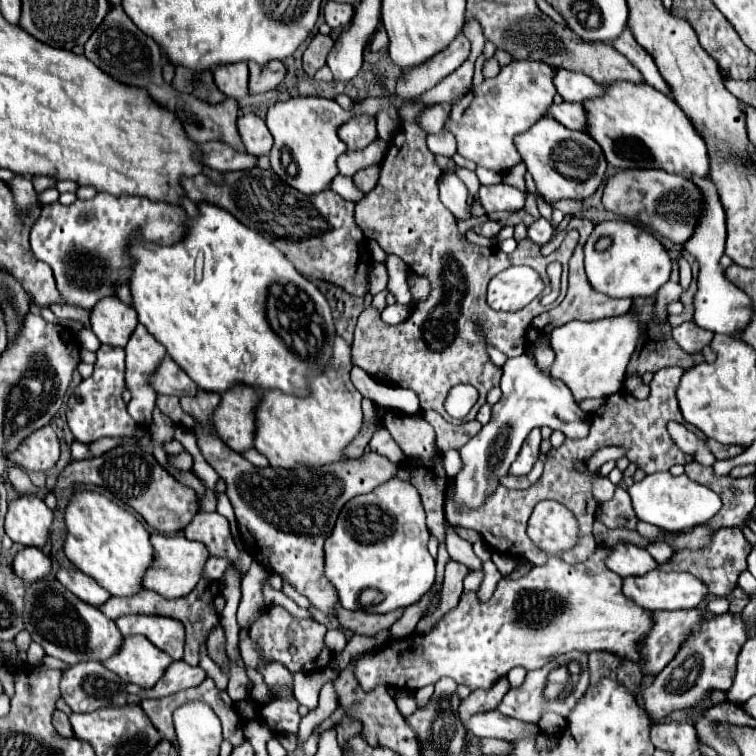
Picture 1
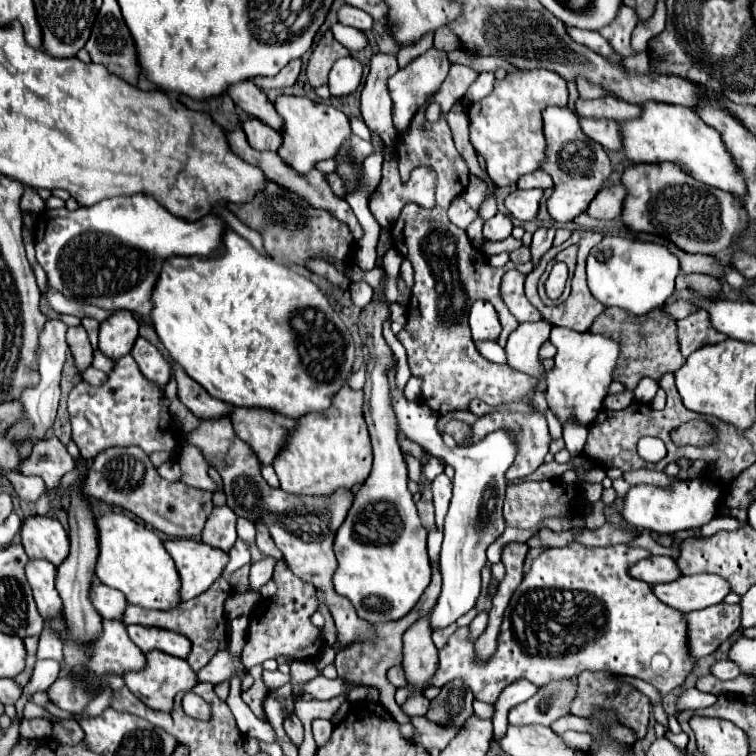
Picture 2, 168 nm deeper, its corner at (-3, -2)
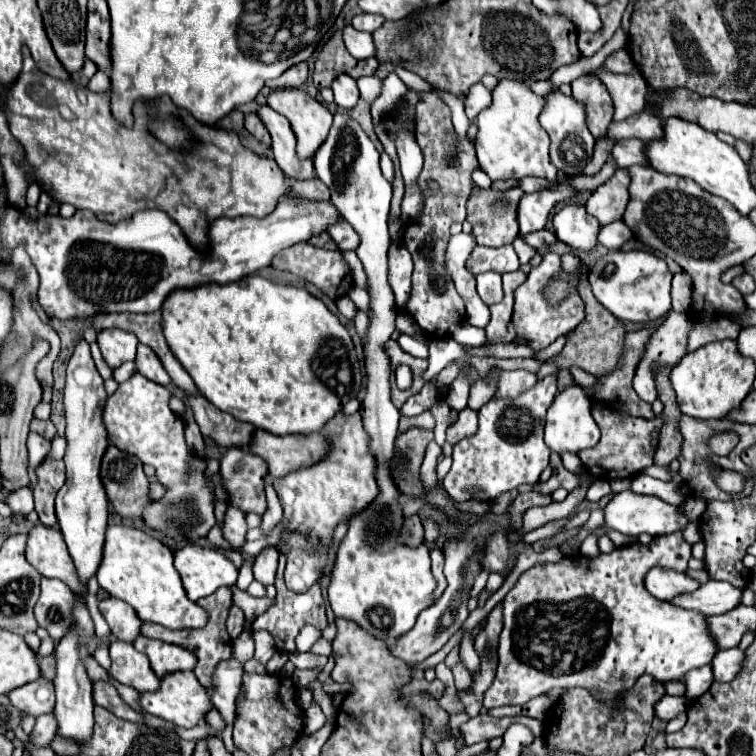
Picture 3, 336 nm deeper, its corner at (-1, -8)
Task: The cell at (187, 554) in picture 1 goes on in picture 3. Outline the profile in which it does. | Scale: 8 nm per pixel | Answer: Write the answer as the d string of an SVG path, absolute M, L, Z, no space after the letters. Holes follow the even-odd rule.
M187 544L175 552L175 568L193 602L213 594L219 586L233 586L239 572L221 550L197 544Z

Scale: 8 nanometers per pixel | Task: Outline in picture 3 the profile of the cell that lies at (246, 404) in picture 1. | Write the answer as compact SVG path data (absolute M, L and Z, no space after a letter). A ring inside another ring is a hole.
M257 430L251 452L267 462L273 478L285 478L289 472L319 462L329 452L329 440L321 432L311 436L271 436Z

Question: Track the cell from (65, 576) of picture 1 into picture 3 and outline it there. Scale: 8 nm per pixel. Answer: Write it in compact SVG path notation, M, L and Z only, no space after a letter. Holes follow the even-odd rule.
M105 598L99 602L99 610L115 638L123 642L135 642L135 638L141 634L143 622L127 602L121 602L119 598Z

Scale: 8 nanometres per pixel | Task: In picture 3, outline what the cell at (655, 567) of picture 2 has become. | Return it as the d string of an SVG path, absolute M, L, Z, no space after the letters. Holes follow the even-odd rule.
M653 568L647 578L645 578L645 588L663 602L671 602L679 594L689 594L695 592L701 584L687 574L675 572L675 570L665 570L665 568Z

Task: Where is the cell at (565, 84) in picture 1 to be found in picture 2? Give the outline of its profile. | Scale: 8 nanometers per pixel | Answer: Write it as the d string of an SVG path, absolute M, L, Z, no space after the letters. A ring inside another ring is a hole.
M603 96L603 98L595 98L595 100L585 100L585 98L577 98L575 102L575 112L581 116L589 116L589 118L613 118L613 120L629 120L639 116L639 106L629 104L621 98L615 96Z

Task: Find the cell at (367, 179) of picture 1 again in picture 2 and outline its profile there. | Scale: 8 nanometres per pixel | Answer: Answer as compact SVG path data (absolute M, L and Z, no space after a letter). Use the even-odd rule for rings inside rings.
M331 172L331 174L327 174L327 180L329 180L329 186L331 186L331 190L337 194L337 196L341 196L343 198L343 190L345 190L345 182L343 182L343 178L341 178L341 174L339 172Z

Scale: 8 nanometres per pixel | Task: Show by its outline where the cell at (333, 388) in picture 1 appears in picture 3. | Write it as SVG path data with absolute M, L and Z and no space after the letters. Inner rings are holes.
M339 412L335 420L329 420L327 428L323 428L323 434L329 438L331 450L321 462L311 468L291 472L289 476L277 478L273 482L283 506L283 518L269 534L261 532L261 528L249 530L247 544L243 546L247 554L257 556L263 548L277 544L283 538L285 528L287 532L299 532L309 544L331 544L337 524L349 522L377 498L377 462L369 450L369 434L363 428L361 414L355 412L351 416L345 416L343 412Z

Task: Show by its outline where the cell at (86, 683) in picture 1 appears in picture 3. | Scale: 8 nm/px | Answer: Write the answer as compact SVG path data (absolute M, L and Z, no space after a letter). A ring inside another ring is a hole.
M43 714L35 720L35 728L29 734L29 742L35 746L51 746L55 738L55 718L53 714Z

